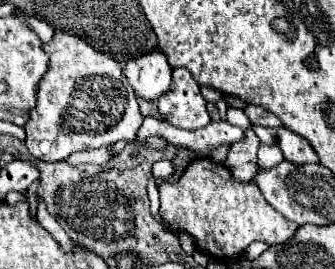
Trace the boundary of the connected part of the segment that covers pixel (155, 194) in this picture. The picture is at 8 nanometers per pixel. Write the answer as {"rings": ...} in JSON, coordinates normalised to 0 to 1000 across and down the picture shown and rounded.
{"rings":[[[460,662],[442,677],[442,721],[448,721],[448,781],[460,807],[460,814],[475,825],[487,844],[496,840],[487,814],[475,799],[475,714],[472,699],[466,699],[466,677],[460,677]]]}

